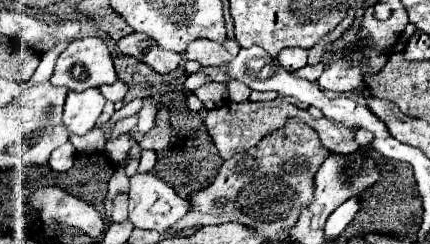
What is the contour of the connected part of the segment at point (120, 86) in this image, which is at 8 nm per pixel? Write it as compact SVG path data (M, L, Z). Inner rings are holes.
M122 80L116 81L113 84L104 84L100 87L101 93L104 95L106 100L116 102L116 99L123 99L126 95L128 87ZM110 87L110 89L108 89Z

